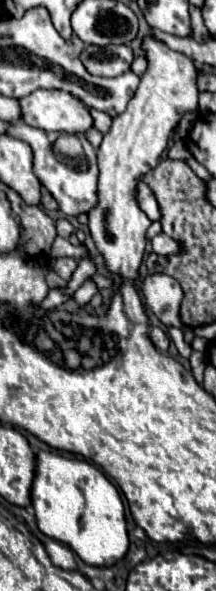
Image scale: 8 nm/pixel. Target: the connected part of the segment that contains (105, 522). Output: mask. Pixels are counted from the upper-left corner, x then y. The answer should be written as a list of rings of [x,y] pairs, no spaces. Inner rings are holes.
[[[40,450],[34,460],[34,476],[30,496],[42,534],[62,542],[92,566],[110,566],[126,556],[130,540],[124,504],[114,484],[98,468],[86,460]]]

